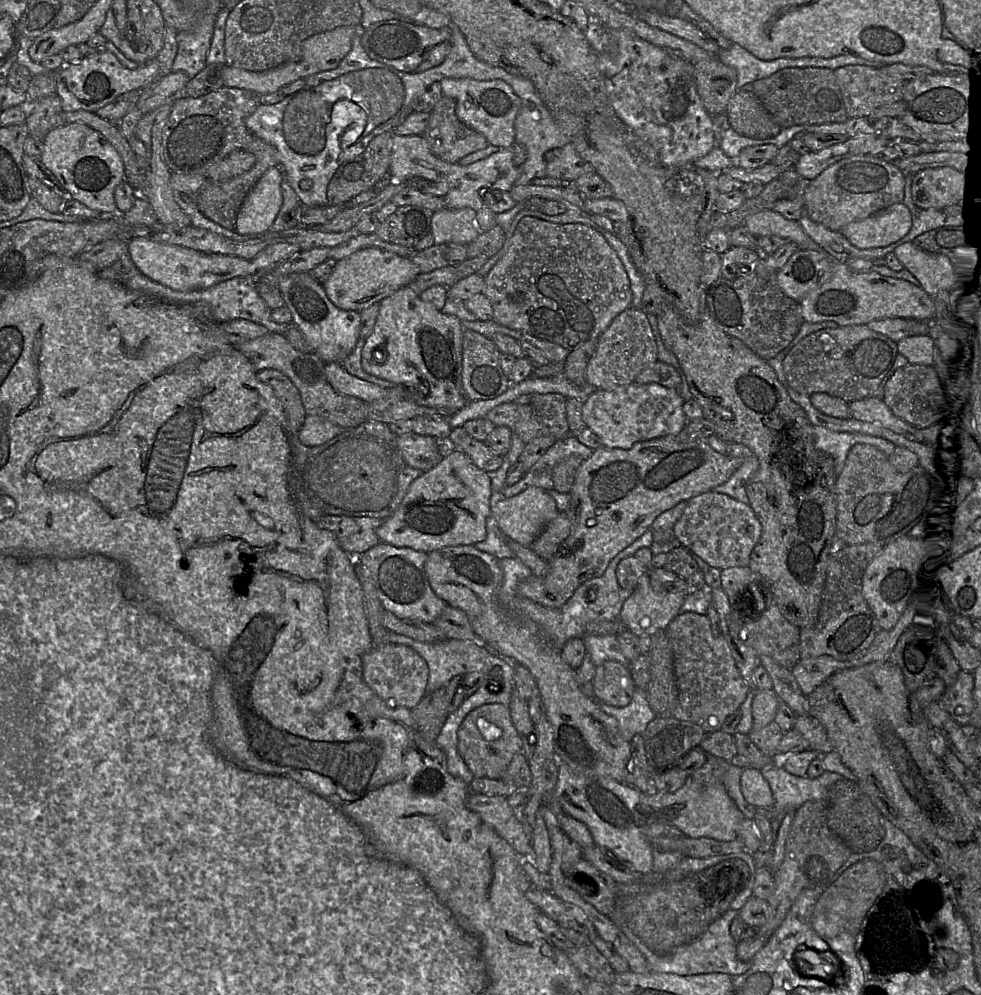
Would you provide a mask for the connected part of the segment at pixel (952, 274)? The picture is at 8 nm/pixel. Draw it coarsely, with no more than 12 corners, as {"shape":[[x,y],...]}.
{"shape":[[906,242],[893,254],[932,298],[957,286],[950,259]]}

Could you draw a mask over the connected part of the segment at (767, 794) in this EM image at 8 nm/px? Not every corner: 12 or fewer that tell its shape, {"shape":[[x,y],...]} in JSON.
{"shape":[[744,767],[740,778],[745,800],[758,808],[774,804],[759,769]]}

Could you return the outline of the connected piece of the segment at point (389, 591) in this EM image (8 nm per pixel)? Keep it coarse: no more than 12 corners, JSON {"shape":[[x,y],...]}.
{"shape":[[379,542],[360,556],[384,610],[433,624],[448,604],[428,553]]}

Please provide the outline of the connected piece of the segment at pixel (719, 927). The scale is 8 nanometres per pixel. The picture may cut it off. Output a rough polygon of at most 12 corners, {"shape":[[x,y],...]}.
{"shape":[[727,910],[700,937],[658,955],[651,972],[739,976]]}

